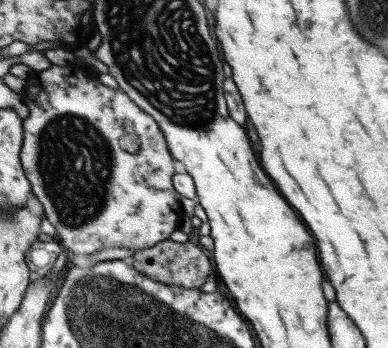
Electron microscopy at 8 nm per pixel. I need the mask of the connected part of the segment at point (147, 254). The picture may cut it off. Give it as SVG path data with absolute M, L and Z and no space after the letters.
M165 239L149 248L135 251L131 255L131 260L131 266L139 275L159 283L175 283L183 288L199 289L207 276L213 272L210 255L201 246L193 245L189 241L179 244Z

